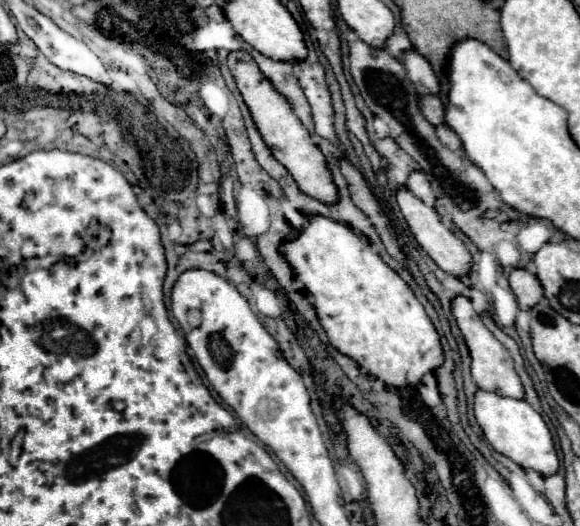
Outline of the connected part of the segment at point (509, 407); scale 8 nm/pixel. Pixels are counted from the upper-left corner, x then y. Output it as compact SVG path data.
M477 390L475 394L475 418L479 426L483 428L483 434L487 442L507 458L511 458L515 464L521 468L535 470L541 476L553 476L559 470L559 456L555 450L553 436L541 418L539 412L535 412L525 400L513 400L513 398L503 398L493 392Z

